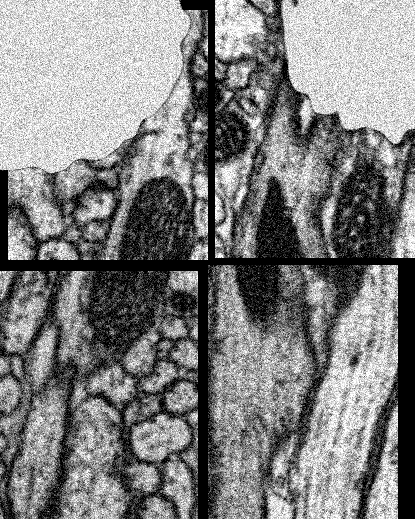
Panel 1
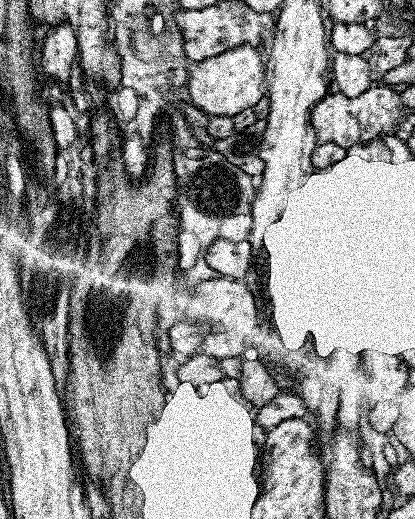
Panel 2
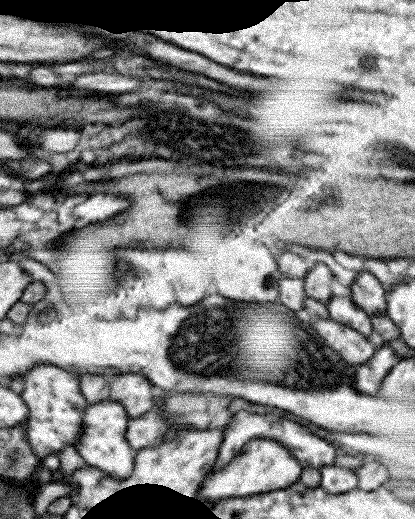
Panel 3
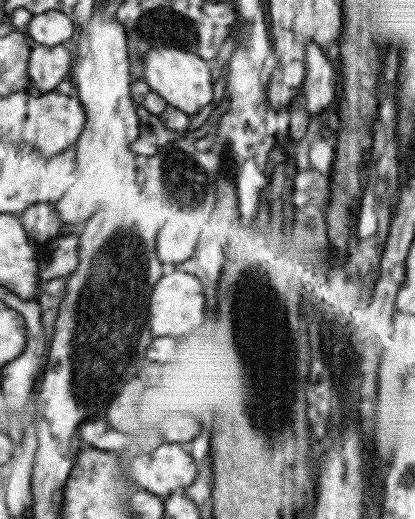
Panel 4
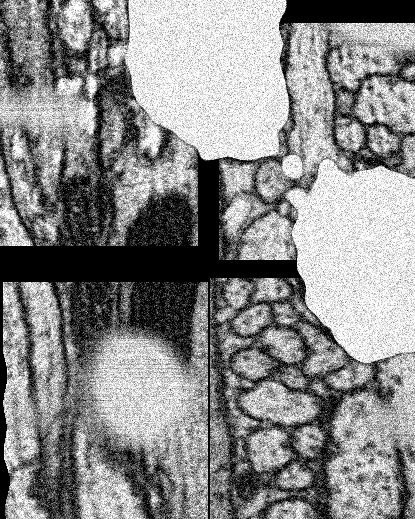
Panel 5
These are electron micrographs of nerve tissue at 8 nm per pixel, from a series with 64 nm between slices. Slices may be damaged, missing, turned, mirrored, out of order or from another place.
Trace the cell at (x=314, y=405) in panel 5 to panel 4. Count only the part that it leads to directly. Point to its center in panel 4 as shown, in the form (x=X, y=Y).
(x=170, y=467)

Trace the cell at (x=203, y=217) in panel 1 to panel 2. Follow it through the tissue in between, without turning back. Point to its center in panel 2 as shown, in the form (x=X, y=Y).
(x=229, y=257)

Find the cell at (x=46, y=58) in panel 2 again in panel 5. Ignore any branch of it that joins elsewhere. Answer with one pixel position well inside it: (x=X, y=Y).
(x=75, y=19)

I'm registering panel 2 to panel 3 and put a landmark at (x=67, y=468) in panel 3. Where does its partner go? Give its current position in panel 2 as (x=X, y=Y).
(x=407, y=121)

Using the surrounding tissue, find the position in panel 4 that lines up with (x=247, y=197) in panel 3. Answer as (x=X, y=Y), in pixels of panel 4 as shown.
(x=270, y=320)

